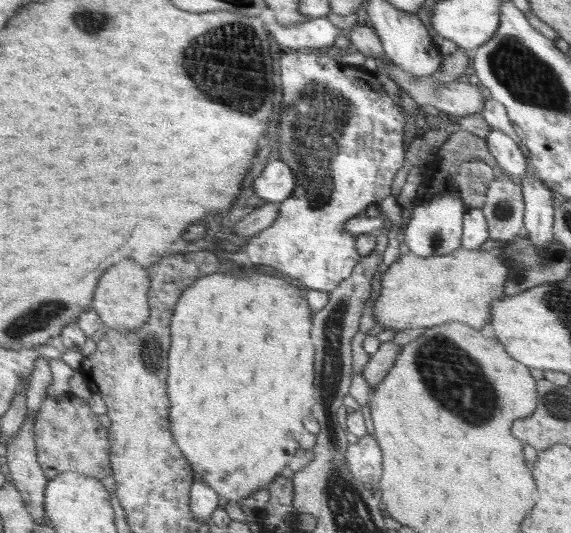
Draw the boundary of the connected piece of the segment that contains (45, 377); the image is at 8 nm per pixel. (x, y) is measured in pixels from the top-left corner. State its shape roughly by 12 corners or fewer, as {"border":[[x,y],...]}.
{"border":[[41,357],[29,379],[27,416],[36,416],[54,380],[49,361]]}

